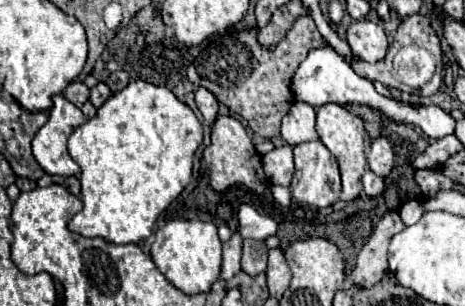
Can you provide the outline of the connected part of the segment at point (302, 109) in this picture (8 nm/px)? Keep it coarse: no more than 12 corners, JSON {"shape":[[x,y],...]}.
{"shape":[[296,101],[282,119],[292,147],[316,141],[316,109]]}

